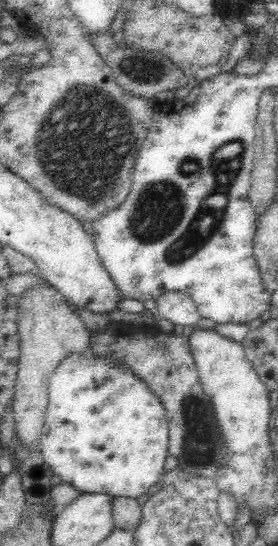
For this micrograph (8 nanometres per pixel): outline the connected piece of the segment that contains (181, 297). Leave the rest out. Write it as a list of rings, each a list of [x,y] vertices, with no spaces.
[[[181,291],[169,292],[161,295],[161,297],[156,300],[156,304],[159,308],[157,315],[174,325],[197,327],[199,321],[202,319],[200,317],[199,310],[197,310],[197,307],[191,300],[191,297]]]

